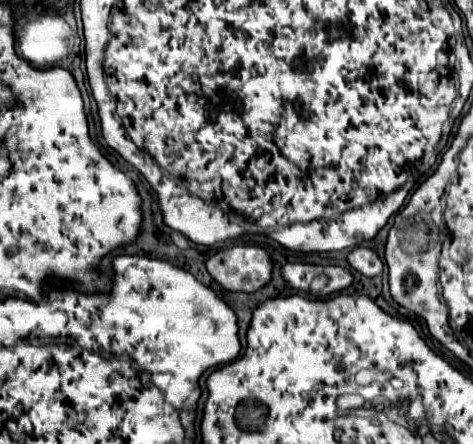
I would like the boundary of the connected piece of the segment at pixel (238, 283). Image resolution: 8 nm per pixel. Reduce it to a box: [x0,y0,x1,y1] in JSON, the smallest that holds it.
[207,245,271,293]

